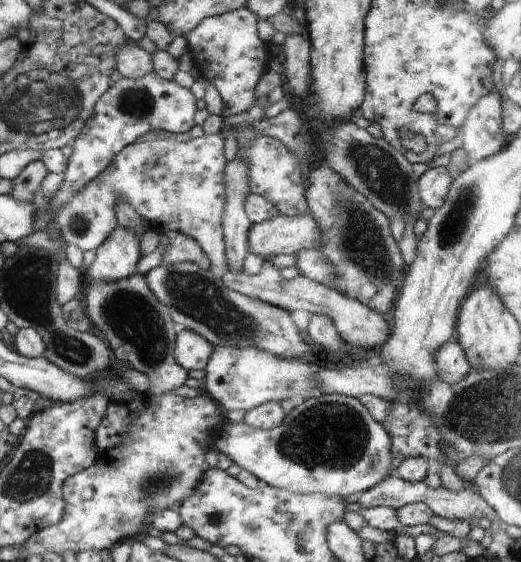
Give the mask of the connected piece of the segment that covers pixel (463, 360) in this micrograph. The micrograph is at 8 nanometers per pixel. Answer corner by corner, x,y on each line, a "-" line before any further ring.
456,337
445,342
434,358
437,365
437,375
442,381
449,384
463,380
472,367

